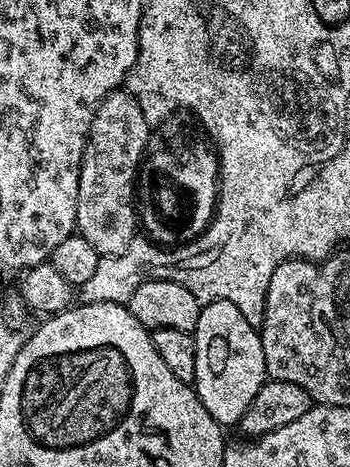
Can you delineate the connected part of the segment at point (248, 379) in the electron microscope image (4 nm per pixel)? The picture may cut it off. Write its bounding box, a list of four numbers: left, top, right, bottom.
[192,300,268,428]

